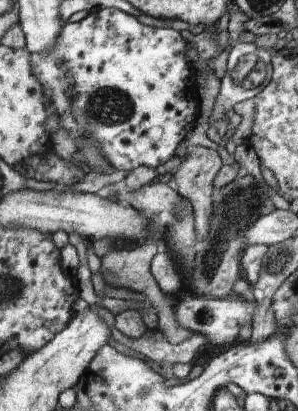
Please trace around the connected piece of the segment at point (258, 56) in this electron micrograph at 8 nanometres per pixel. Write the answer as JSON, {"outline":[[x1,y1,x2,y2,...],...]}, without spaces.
{"outline":[[252,42,239,43,232,48,227,60,227,69,221,79,222,87,219,89,207,125,212,125,214,121,223,120,226,113,234,109,236,103,256,97,270,83,270,79,272,79,272,53,274,51,277,50,262,49,262,47,256,47]]}

